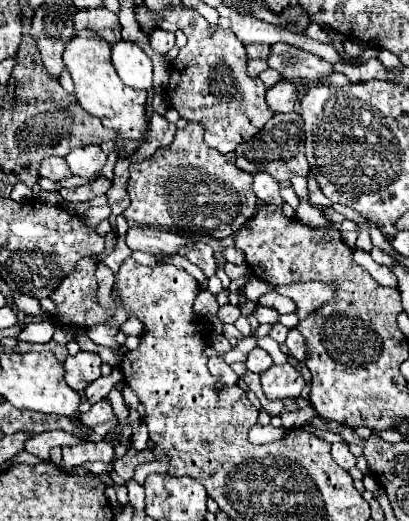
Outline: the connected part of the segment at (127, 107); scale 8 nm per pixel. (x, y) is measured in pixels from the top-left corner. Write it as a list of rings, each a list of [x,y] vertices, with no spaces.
[[[81,32],[73,40],[69,40],[69,44],[65,44],[63,64],[73,78],[77,102],[87,114],[97,116],[101,124],[109,130],[115,130],[119,138],[137,140],[137,142],[145,140],[145,134],[149,130],[149,122],[145,114],[147,92],[137,92],[121,84],[111,64],[111,46],[105,44],[105,40],[101,40],[99,36],[93,36],[93,32]]]

